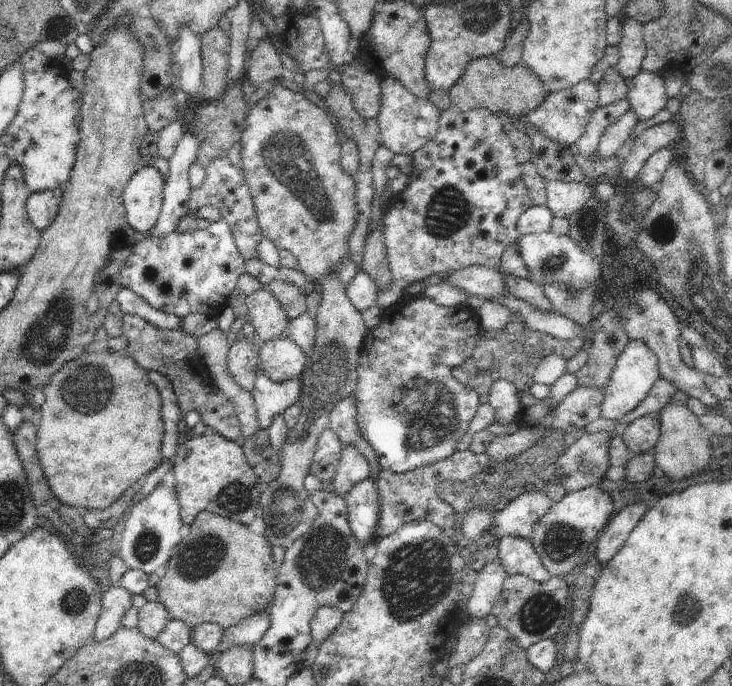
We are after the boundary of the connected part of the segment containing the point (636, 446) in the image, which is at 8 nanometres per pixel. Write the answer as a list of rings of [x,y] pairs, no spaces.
[[[644,415],[619,431],[630,452],[634,456],[641,455],[655,447],[661,433],[661,422]]]

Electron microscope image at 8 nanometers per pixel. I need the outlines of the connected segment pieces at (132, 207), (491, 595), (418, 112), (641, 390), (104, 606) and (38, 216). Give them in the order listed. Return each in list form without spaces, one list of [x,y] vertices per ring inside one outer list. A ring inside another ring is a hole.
[[[152,165],[139,166],[123,192],[126,220],[136,232],[150,230],[160,216],[165,181]]]
[[[499,560],[486,564],[478,572],[474,590],[467,602],[466,612],[470,619],[483,619],[492,612],[495,600],[503,591],[506,577],[508,574]]]
[[[380,73],[381,105],[377,117],[374,119],[379,126],[379,140],[394,154],[414,154],[422,148],[433,136],[436,136],[439,127],[440,111],[428,99],[421,99],[408,92],[404,85],[392,75]]]
[[[640,339],[630,340],[618,357],[608,386],[603,390],[601,416],[604,420],[618,420],[634,410],[642,402],[659,379],[658,355]]]
[[[120,586],[110,587],[101,598],[101,613],[91,638],[103,641],[114,634],[131,606],[132,593],[129,590]]]
[[[63,189],[32,193],[26,203],[27,213],[32,224],[39,231],[46,230],[58,216],[59,204],[63,197]]]

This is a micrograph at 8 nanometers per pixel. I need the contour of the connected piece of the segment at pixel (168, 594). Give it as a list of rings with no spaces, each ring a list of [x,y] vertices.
[[[208,511],[200,512],[174,548],[175,552],[166,564],[167,572],[157,583],[159,601],[166,607],[171,619],[185,622],[190,629],[204,623],[216,623],[225,629],[233,627],[272,606],[277,584],[277,566],[272,559],[272,547],[265,535],[253,533],[245,524]]]

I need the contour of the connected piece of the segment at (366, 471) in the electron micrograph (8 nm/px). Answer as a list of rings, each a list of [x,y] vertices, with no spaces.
[[[347,446],[341,452],[332,490],[344,498],[359,482],[371,476],[368,461],[355,446]]]

